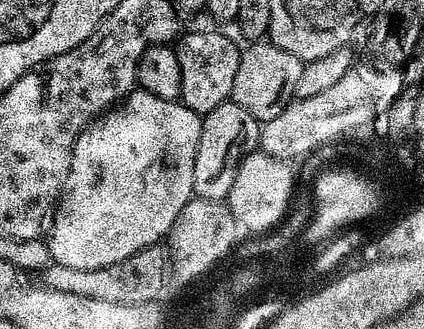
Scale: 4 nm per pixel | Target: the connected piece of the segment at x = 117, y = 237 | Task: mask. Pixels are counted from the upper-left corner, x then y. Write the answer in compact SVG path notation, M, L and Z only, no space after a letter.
M141 93L139 97L140 98L133 97L131 100L125 101L119 108L113 109L107 116L99 119L99 121L97 121L95 125L93 125L91 129L84 133L83 136L81 136L78 140L78 144L76 145L76 155L72 159L72 177L68 180L68 185L66 187L66 197L63 199L63 201L61 201L58 207L58 211L56 213L56 224L50 235L50 243L52 242L52 254L50 250L50 258L51 261L53 258L53 260L57 262L55 264L57 267L63 268L65 270L101 270L107 266L113 266L119 262L125 262L127 258L132 258L136 254L141 254L141 252L144 250L149 250L151 246L163 243L165 239L171 235L174 224L178 218L182 216L182 212L184 209L186 209L186 207L188 207L189 202L192 201L194 195L196 194L196 185L194 184L194 164L196 163L198 148L200 147L200 141L202 140L202 132L204 131L205 119L201 117L201 115L195 114L195 112L192 110L185 108L183 104L163 102L161 98L156 98L153 94Z

